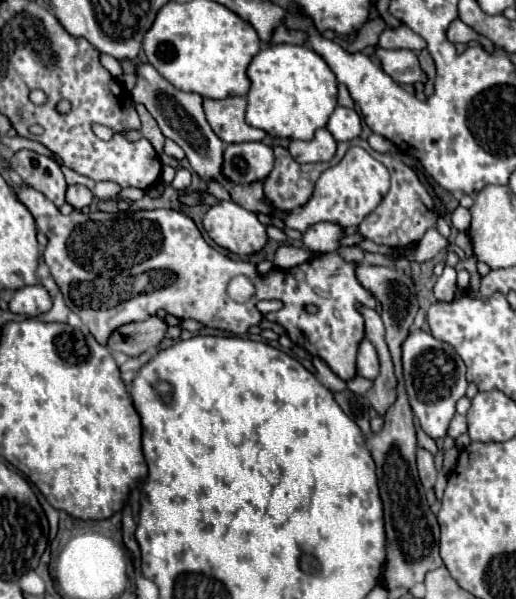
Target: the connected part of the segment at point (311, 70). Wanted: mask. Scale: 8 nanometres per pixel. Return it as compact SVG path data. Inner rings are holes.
M271 45L263 47L249 63L247 77L251 89L247 93L245 121L263 129L271 137L281 139L313 139L315 129L325 127L329 113L337 107L337 79L325 59L303 45Z

